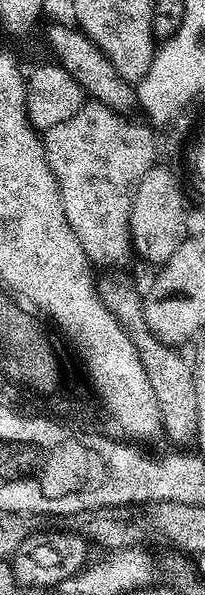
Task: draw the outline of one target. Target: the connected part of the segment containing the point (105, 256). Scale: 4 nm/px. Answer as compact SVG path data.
M89 100L70 119L42 133L44 154L60 188L66 219L82 243L82 251L96 267L120 265L134 253L128 230L132 193L148 170L154 133L147 124L135 125L128 120L132 119Z

